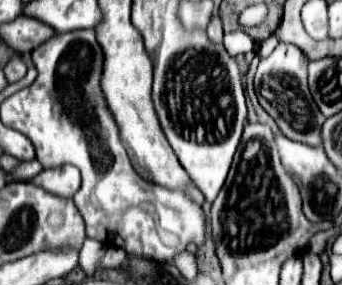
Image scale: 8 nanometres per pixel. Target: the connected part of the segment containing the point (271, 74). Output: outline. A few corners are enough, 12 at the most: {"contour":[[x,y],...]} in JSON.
{"contour":[[288,43],[260,57],[254,89],[280,131],[322,147],[326,117]]}

